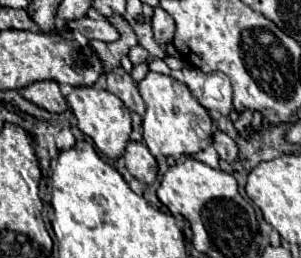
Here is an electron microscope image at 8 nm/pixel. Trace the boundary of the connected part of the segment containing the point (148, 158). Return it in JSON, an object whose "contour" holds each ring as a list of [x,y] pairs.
{"contour":[[[128,142],[126,152],[124,152],[124,160],[126,160],[126,168],[128,172],[138,178],[140,182],[152,184],[156,180],[158,174],[158,164],[156,158],[150,154],[148,146],[144,142]]]}

